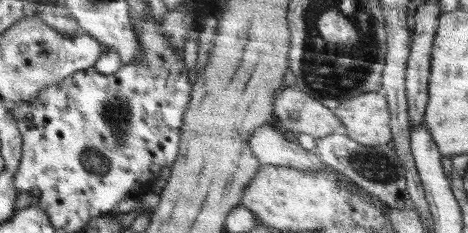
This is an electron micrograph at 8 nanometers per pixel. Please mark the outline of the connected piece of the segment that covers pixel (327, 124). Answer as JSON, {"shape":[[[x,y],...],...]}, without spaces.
{"shape":[[[286,86],[278,94],[275,102],[275,113],[276,119],[280,120],[290,131],[295,134],[309,134],[316,140],[330,137],[330,134],[343,126],[343,122],[332,109],[324,106],[318,99],[312,98],[311,95],[307,95],[296,86]]]}

